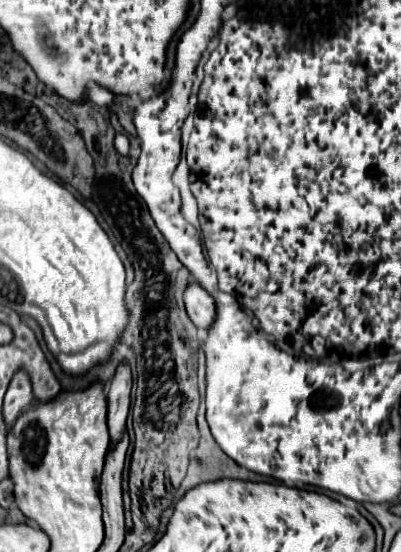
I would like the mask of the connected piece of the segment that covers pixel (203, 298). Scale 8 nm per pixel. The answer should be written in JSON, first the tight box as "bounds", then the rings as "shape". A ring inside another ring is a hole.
{"bounds":[185,281,217,329],"shape":[[[191,281],[191,285],[187,287],[185,307],[189,319],[195,323],[197,329],[209,329],[215,323],[215,315],[217,315],[215,301],[195,281]]]}

